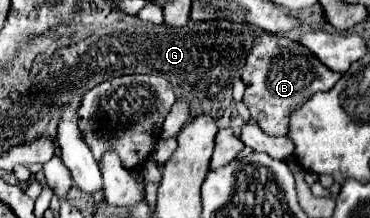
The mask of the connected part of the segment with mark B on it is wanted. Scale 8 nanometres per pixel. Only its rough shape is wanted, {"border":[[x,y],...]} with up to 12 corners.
{"border":[[262,34],[244,64],[244,104],[264,134],[342,74],[298,42]]}

